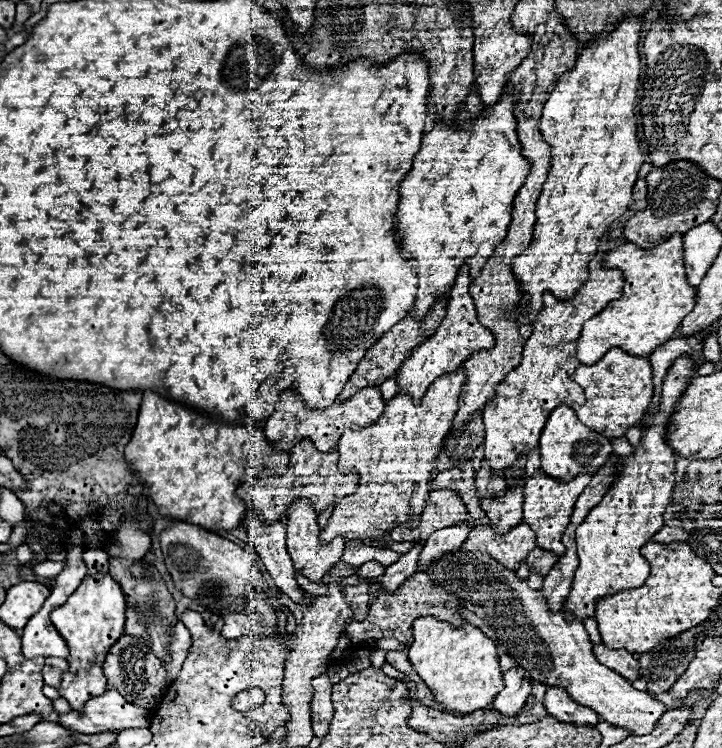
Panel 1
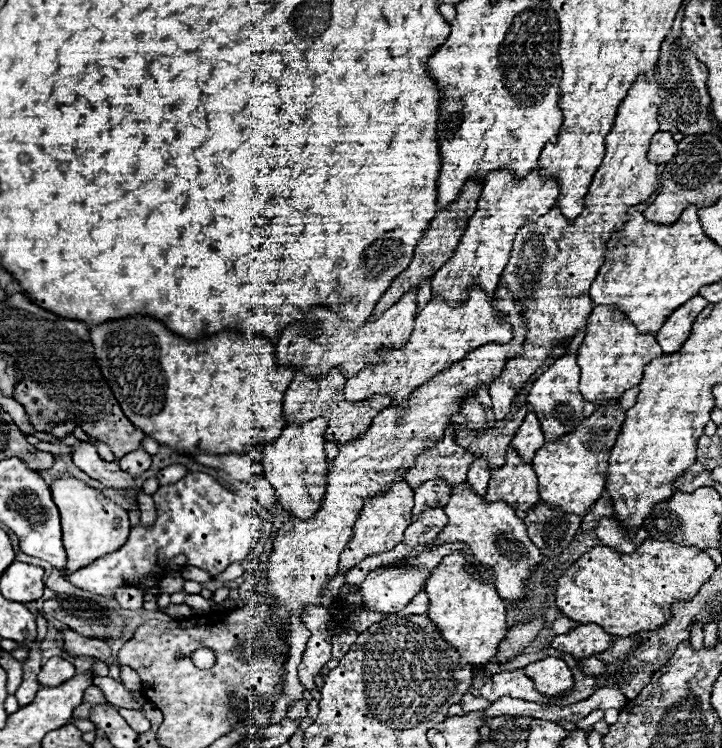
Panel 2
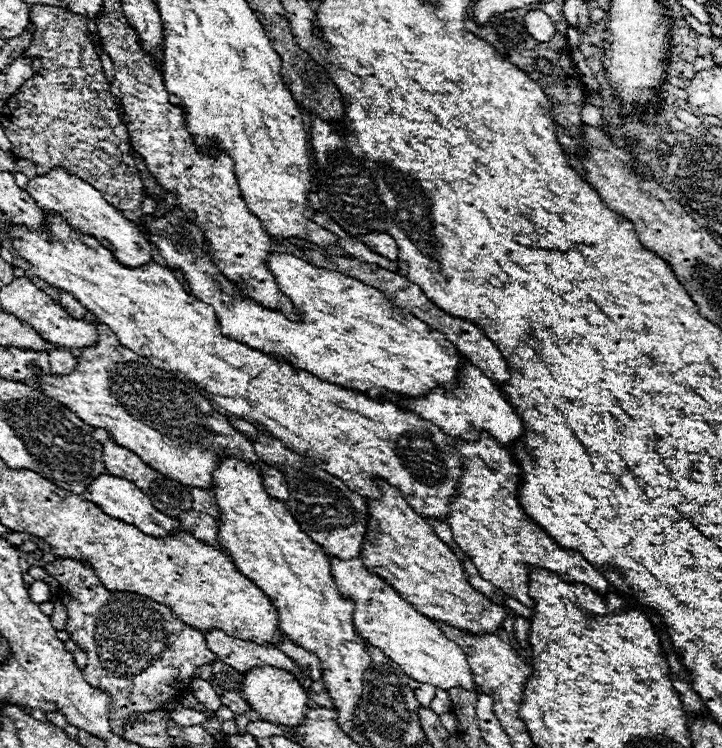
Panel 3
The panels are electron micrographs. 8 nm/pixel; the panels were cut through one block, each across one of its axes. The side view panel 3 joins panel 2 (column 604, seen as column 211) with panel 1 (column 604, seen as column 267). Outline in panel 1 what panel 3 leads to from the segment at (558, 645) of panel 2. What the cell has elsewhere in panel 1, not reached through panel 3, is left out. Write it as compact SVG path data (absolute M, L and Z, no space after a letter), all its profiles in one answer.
M594 644L594 654L600 660L600 664L612 668L620 676L624 676L626 680L636 680L638 678L638 660L630 652L626 652L624 648L610 650L602 644Z

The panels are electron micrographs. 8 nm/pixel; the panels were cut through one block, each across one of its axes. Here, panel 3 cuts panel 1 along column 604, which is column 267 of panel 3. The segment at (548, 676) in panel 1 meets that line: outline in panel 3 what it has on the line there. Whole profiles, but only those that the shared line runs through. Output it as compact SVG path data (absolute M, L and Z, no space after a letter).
M260 666L260 668L252 668L250 672L246 672L240 696L250 704L252 710L260 714L262 720L276 724L276 726L282 724L286 728L300 726L304 722L304 710L310 704L310 698L304 692L304 688L298 684L298 680L290 672L278 670L272 666Z

